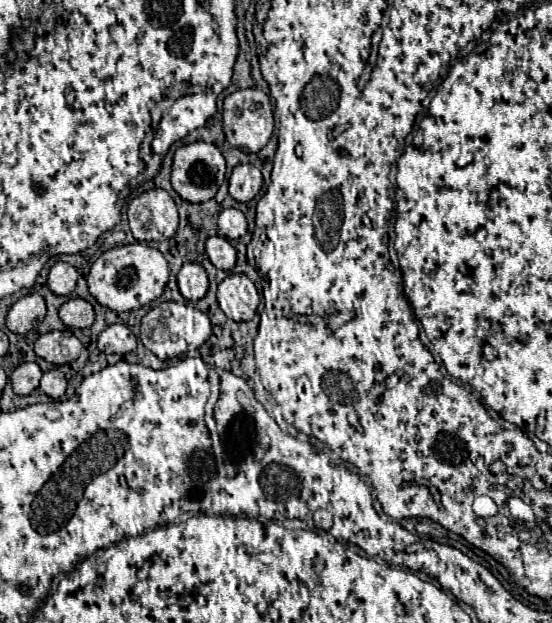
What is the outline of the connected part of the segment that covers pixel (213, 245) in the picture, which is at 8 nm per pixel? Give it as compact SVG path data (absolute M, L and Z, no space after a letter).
M220 235L210 237L206 241L206 255L216 269L232 271L236 265L236 249L228 243L226 237L220 237Z

